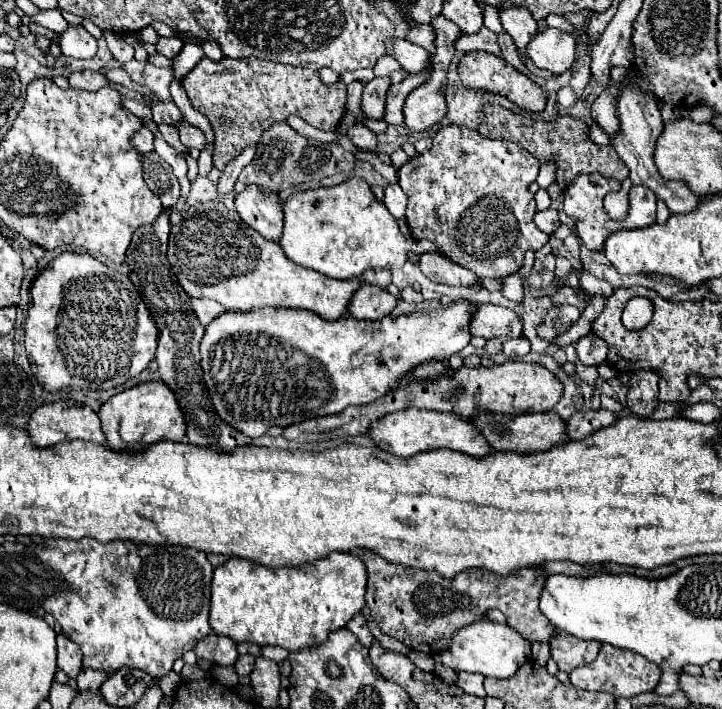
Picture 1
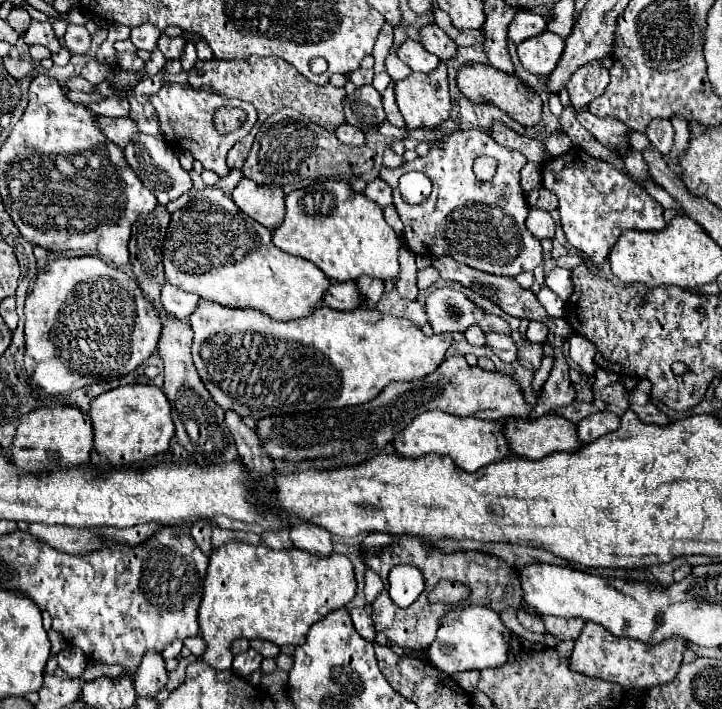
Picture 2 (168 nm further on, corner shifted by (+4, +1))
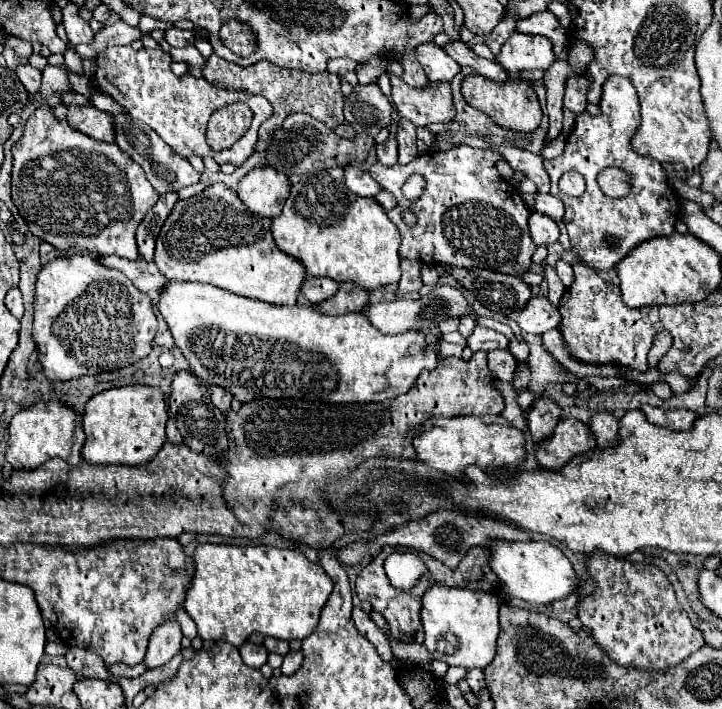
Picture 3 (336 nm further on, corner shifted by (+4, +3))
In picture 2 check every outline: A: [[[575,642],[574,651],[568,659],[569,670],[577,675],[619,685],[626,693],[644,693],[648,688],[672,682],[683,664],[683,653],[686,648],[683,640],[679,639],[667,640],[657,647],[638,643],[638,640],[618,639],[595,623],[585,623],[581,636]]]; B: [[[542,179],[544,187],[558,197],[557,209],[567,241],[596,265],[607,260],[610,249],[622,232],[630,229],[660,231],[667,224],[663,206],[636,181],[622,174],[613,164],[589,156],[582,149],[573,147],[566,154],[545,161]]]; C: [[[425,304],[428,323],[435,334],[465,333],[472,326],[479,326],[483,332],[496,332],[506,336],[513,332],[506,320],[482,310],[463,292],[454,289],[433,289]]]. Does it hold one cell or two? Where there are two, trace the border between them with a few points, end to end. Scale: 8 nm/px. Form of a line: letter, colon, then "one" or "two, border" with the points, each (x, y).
A: one
B: one
C: one

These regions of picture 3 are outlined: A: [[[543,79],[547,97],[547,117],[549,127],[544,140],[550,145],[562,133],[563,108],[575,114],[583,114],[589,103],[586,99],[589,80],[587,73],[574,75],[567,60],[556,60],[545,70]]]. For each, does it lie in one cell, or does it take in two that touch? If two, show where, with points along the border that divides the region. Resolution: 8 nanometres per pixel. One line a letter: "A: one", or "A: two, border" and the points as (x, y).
A: two, border (573, 75), (571, 74), (564, 81), (563, 107)

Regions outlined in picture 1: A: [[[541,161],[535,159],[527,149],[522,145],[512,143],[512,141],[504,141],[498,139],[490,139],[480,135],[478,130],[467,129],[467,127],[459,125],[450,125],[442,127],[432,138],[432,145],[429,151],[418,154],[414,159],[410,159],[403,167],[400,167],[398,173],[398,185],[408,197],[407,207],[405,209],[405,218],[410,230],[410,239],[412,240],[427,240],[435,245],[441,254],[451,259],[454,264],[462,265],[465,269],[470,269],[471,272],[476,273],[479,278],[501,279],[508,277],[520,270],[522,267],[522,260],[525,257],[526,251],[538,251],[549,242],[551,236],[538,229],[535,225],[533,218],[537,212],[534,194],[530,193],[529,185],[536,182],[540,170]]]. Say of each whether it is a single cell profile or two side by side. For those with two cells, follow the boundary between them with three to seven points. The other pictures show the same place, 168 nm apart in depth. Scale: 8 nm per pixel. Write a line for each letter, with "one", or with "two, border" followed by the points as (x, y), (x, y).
A: one

